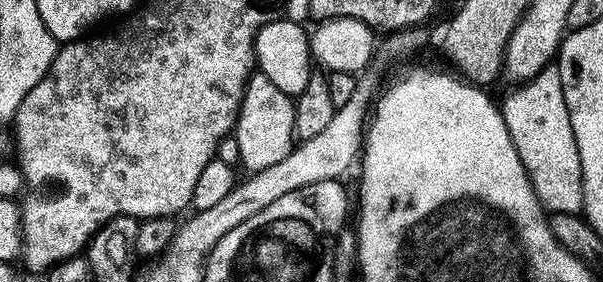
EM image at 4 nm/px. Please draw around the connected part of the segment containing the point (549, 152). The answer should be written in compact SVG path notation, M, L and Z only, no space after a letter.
M553 66L545 68L533 80L522 83L518 88L521 89L511 93L503 103L503 115L531 186L546 213L562 218L581 216L586 211L583 162L579 142L571 126L560 71Z

